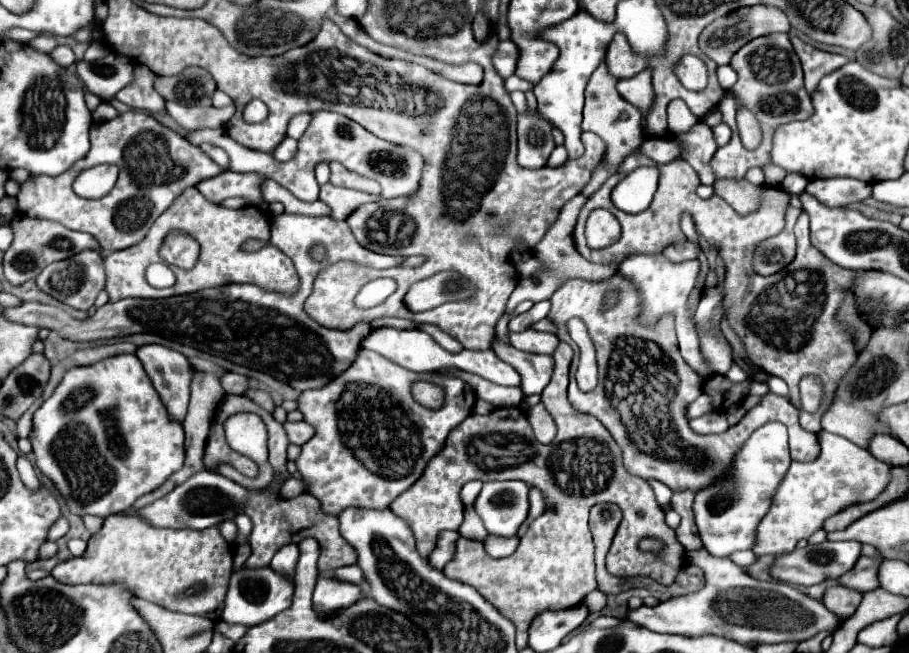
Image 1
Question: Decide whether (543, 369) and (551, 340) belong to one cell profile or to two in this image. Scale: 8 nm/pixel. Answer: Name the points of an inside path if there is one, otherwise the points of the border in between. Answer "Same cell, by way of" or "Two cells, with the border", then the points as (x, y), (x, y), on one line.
Two cells, with the border (510, 345), (515, 347), (515, 349), (519, 349), (519, 351), (526, 351), (527, 353), (553, 354)

